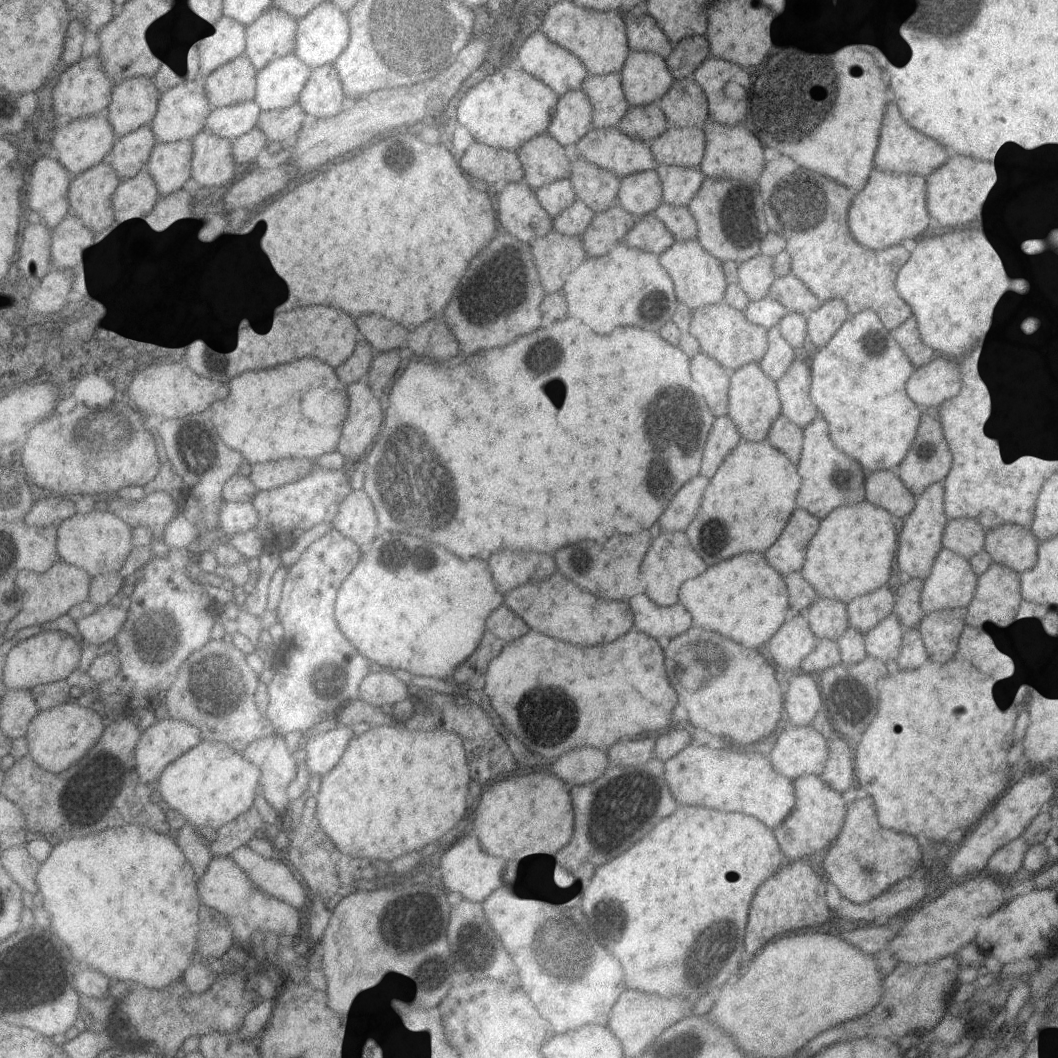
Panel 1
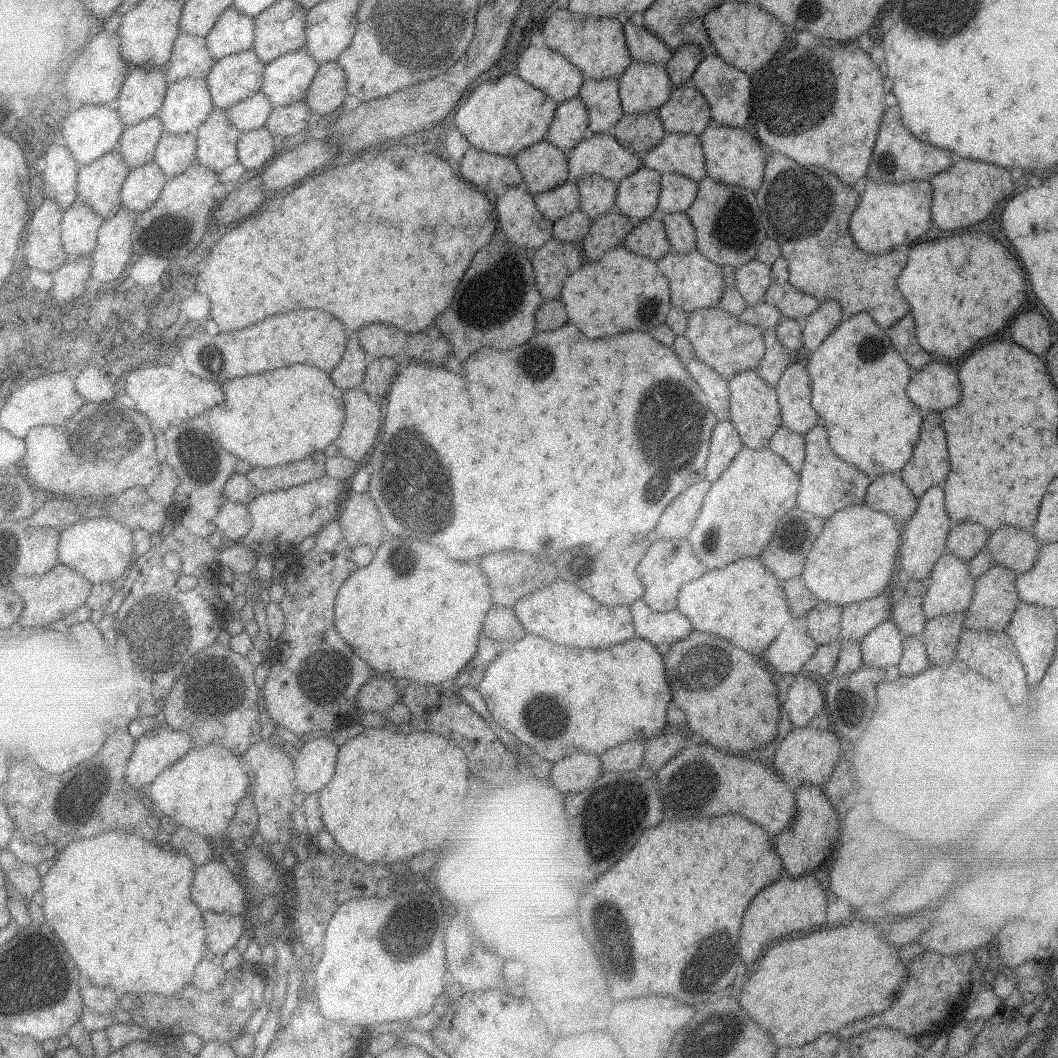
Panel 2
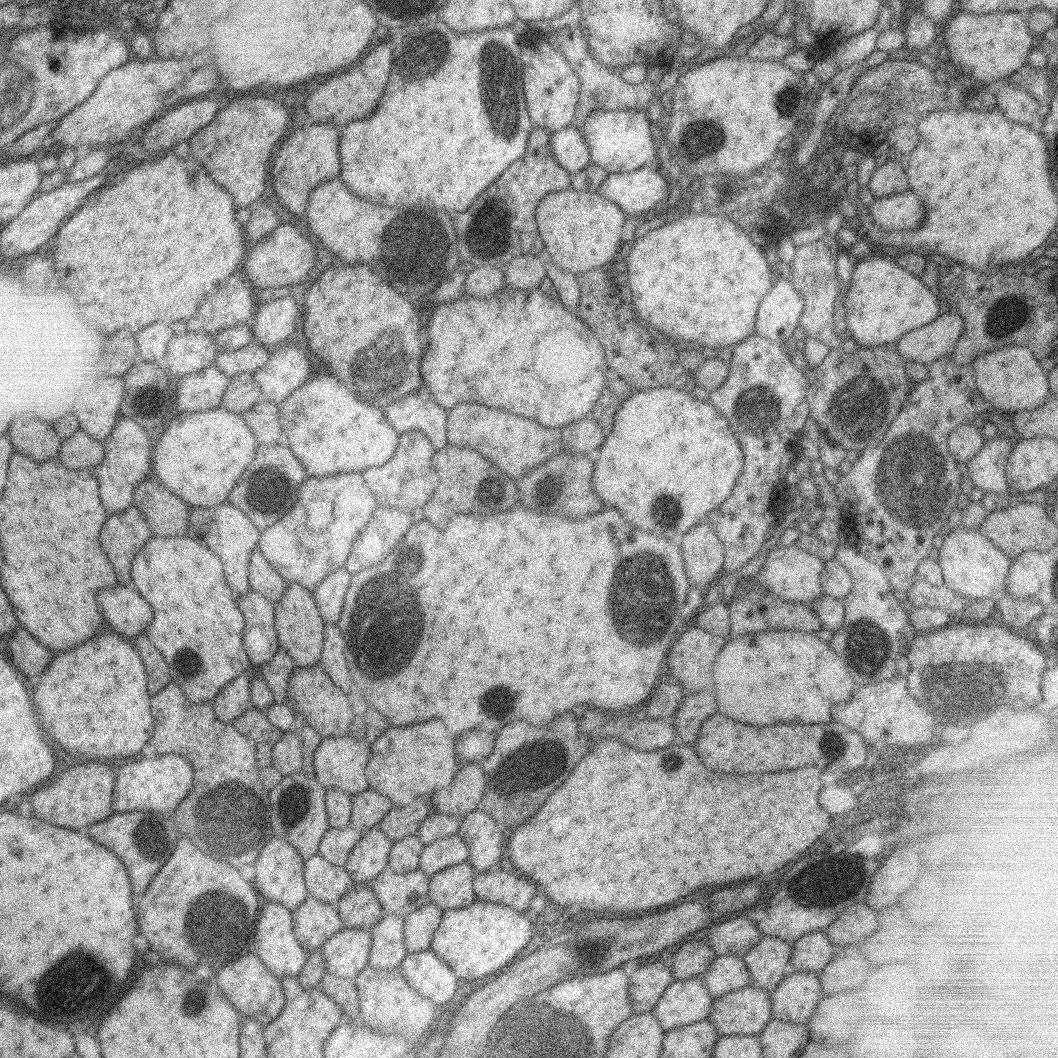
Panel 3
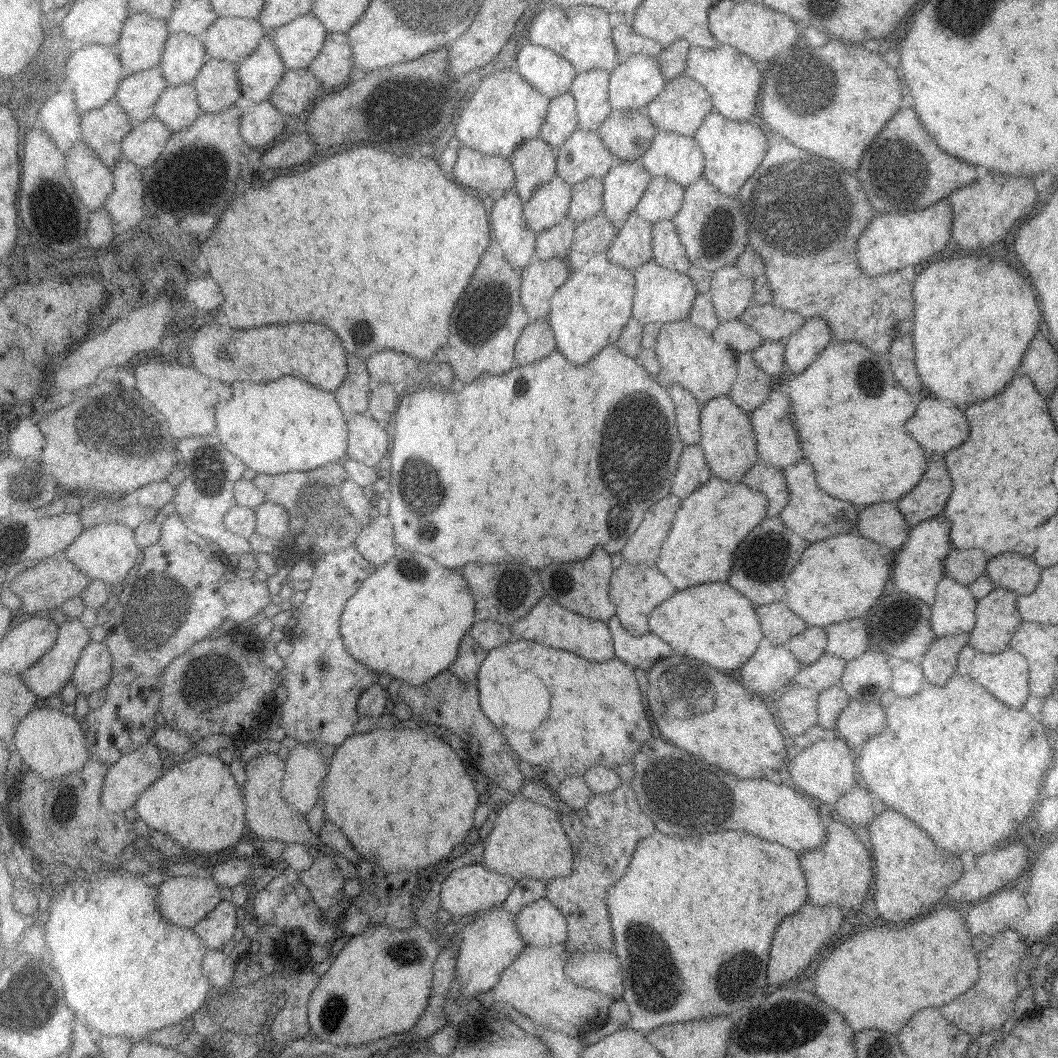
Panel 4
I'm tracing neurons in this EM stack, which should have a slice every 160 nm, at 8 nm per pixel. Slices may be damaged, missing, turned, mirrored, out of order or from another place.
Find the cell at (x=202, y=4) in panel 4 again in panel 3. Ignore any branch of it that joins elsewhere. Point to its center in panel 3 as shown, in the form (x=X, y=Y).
(x=780, y=1040)

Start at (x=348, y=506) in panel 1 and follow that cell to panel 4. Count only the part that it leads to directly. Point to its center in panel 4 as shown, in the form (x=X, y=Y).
(x=376, y=543)

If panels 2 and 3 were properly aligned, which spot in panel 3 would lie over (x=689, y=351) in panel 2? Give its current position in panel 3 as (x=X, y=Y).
(x=351, y=702)

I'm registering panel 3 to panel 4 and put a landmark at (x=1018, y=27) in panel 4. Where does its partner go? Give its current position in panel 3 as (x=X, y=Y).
(x=24, y=954)

